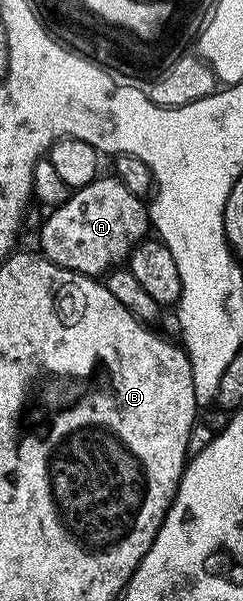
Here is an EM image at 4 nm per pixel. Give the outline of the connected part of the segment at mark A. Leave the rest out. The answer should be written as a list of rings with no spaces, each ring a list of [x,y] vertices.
[[[99,175],[87,187],[72,190],[67,203],[56,206],[41,225],[40,252],[51,263],[67,267],[67,271],[100,278],[111,267],[128,262],[137,242],[150,232],[148,204],[135,191],[123,187],[116,175]]]

